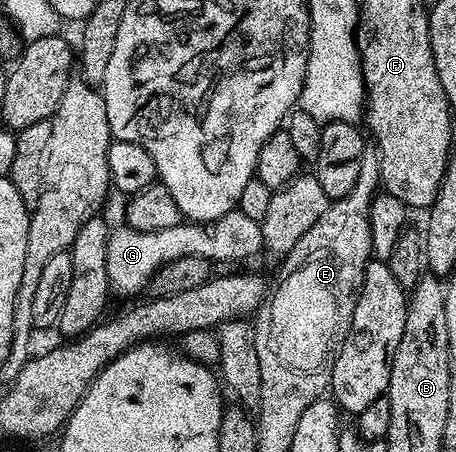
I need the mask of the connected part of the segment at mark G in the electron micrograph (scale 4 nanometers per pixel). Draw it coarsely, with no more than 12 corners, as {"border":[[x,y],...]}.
{"border":[[236,210],[156,232],[112,227],[105,270],[135,296],[161,266],[235,264],[263,251],[262,223]]}

